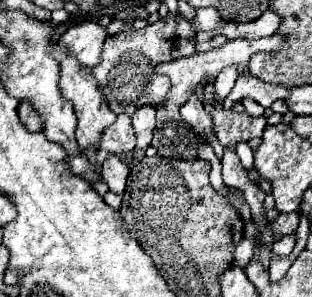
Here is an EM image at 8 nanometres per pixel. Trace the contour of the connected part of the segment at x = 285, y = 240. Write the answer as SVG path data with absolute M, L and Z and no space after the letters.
M295 234L284 236L280 241L274 242L272 253L281 257L288 256L293 251L295 243Z

